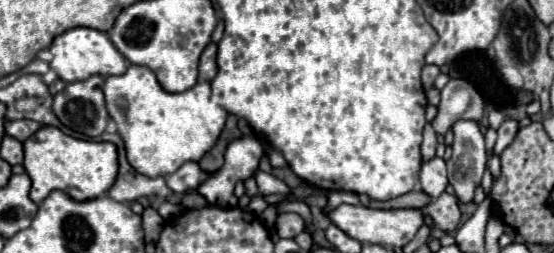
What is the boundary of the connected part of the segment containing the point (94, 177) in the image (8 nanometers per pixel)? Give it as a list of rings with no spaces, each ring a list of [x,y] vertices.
[[[45,127],[43,141],[31,137],[23,143],[23,147],[25,147],[23,165],[33,181],[29,195],[35,203],[41,203],[55,189],[69,193],[69,197],[75,201],[97,199],[99,195],[105,195],[117,179],[119,161],[117,161],[117,147],[113,143],[83,141],[65,135],[57,127]]]

